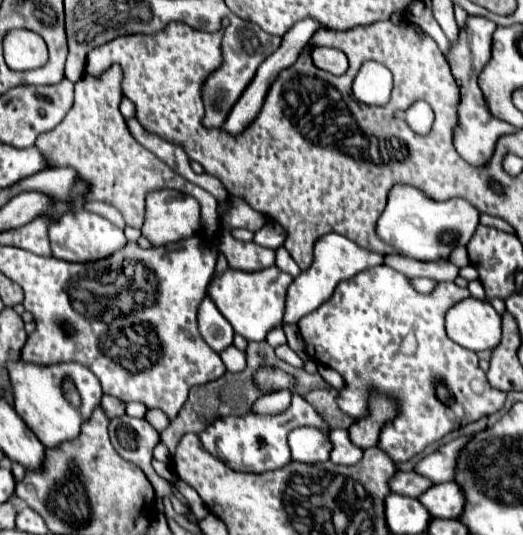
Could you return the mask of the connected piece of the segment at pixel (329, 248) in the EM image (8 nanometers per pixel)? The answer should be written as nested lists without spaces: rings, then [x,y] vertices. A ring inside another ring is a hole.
[[[337,233],[323,235],[315,243],[315,261],[313,261],[313,265],[307,271],[303,271],[297,279],[293,279],[293,283],[287,289],[283,325],[297,323],[303,315],[309,315],[311,311],[315,311],[321,303],[325,303],[333,295],[333,291],[335,291],[339,281],[351,279],[359,271],[365,271],[365,269],[381,265],[381,263],[383,263],[383,255],[377,255],[377,253],[367,251],[367,249],[361,249],[359,245],[355,245],[353,241],[349,241],[343,235],[337,235]],[[323,297],[325,297],[325,301],[323,301]]]

